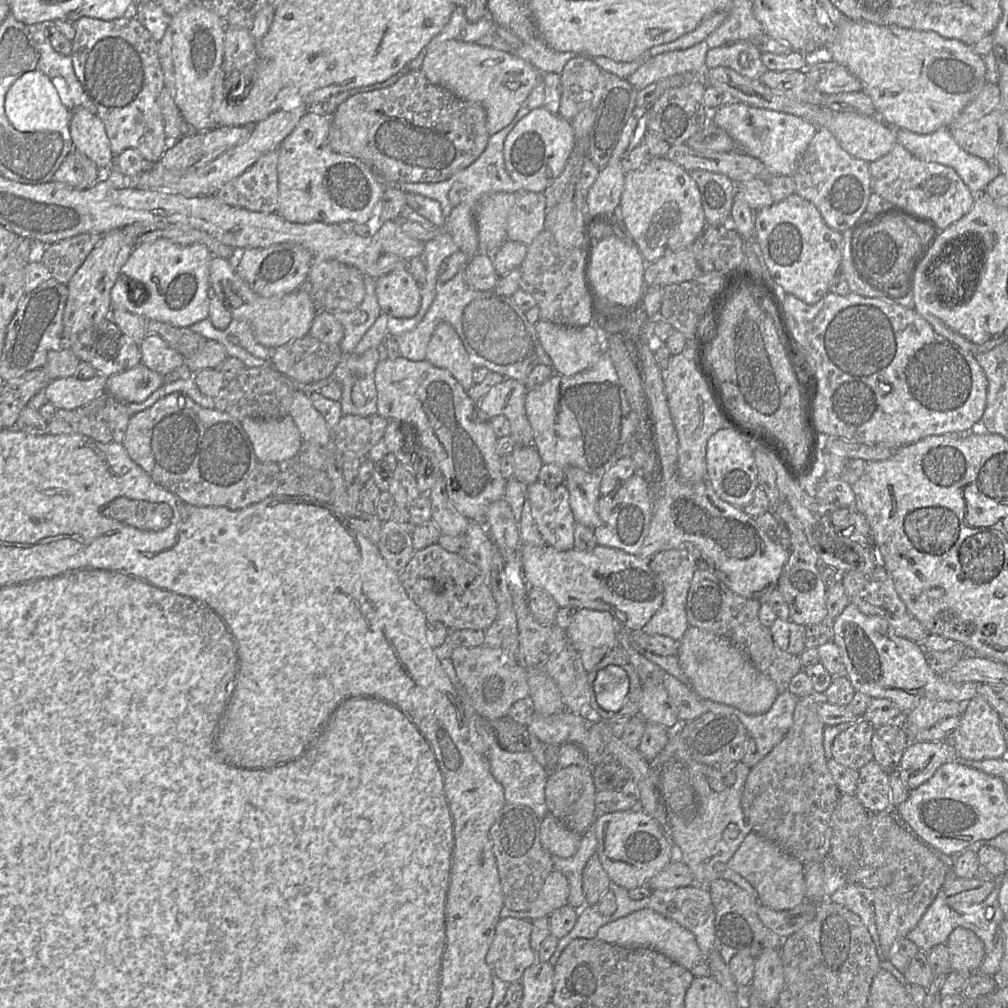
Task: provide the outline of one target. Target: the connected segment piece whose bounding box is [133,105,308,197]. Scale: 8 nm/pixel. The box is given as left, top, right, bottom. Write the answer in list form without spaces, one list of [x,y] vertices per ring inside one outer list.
[[[300,105],[293,110],[280,110],[270,114],[265,119],[251,126],[247,139],[223,152],[209,163],[196,168],[184,175],[171,175],[153,171],[153,168],[143,170],[135,179],[133,186],[137,189],[166,190],[185,197],[211,195],[227,182],[242,174],[262,155],[277,149],[281,142],[292,132],[299,120],[308,112],[308,105]]]

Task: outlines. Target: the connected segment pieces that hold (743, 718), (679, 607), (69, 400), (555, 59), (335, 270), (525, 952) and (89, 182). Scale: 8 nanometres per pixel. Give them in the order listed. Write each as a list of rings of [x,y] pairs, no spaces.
[[[786,690],[778,694],[771,708],[764,714],[746,714],[732,706],[702,699],[708,712],[734,715],[745,727],[748,736],[756,742],[762,759],[780,743],[793,724],[793,715],[798,697]]]
[[[665,550],[658,552],[647,561],[650,569],[663,585],[663,601],[657,612],[650,618],[641,631],[647,634],[660,634],[680,641],[689,627],[686,614],[687,595],[697,569],[697,561],[687,550]]]
[[[100,373],[89,379],[78,379],[75,376],[58,378],[45,387],[45,394],[56,409],[75,409],[104,392],[106,379]]]
[[[536,37],[523,43],[522,47],[515,51],[515,55],[527,61],[541,74],[548,72],[561,74],[565,64],[577,54],[557,52],[547,46],[540,37]]]
[[[313,257],[306,281],[310,284],[310,293],[316,305],[326,311],[354,310],[363,302],[365,296],[364,274],[356,267],[334,259]]]
[[[503,918],[498,921],[495,935],[486,955],[486,963],[506,983],[520,982],[524,971],[537,961],[531,948],[532,921]]]
[[[73,148],[54,173],[53,181],[78,189],[92,187],[102,178],[102,171],[86,155]]]

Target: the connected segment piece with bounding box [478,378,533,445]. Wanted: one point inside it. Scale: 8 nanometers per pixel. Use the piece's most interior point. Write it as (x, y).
(507, 398)

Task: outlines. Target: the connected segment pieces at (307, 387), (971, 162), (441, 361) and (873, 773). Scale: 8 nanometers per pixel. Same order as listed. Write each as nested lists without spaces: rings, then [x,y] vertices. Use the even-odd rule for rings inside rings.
[[[371,348],[361,355],[355,353],[343,353],[342,359],[330,377],[315,383],[294,382],[297,389],[308,395],[320,390],[331,381],[341,385],[342,415],[358,415],[368,417],[377,414],[377,389],[374,374],[379,363],[378,348]],[[355,384],[359,384],[367,397],[364,406],[356,406],[352,401],[352,390]]]
[[[942,126],[930,134],[917,134],[907,129],[897,129],[897,143],[902,145],[915,157],[925,162],[935,162],[953,168],[976,199],[989,182],[1000,174],[994,161],[986,161],[962,149],[954,140],[948,126]]]
[[[447,322],[435,328],[426,351],[426,360],[443,368],[468,391],[473,382],[474,366],[456,330]]]
[[[875,760],[860,768],[856,797],[864,808],[873,813],[891,809],[889,774]]]

